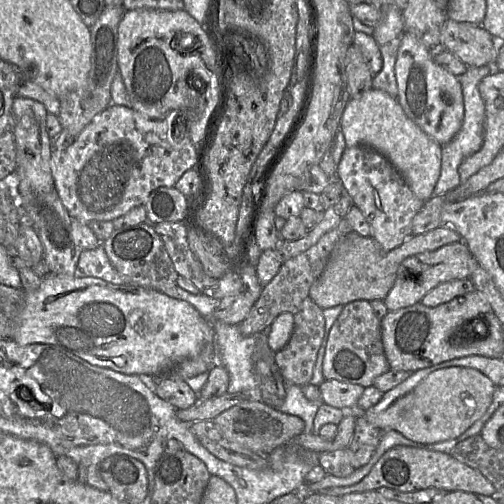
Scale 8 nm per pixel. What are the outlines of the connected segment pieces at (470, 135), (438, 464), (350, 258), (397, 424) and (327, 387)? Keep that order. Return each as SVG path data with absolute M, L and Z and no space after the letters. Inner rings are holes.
M493 65L478 67L468 66L465 73L459 76L464 103L463 124L457 134L448 143L441 146L441 170L432 196L447 194L460 185L458 168L464 159L476 153L483 144L485 105L479 93L479 83L487 75L495 72Z
M396 446L385 452L369 474L360 482L345 487L328 488L324 491L319 491L319 493L340 497L354 492L377 490L381 487L401 492L436 488L445 491L464 491L485 496L492 496L496 492L494 486L479 471L458 461L450 454L423 448Z
M439 226L424 234L412 235L400 246L385 251L373 237L363 237L352 231L333 248L323 272L310 287L309 296L322 309L344 306L356 300L384 300L395 283L398 268L404 259L461 240L461 235L454 228Z
M448 367L432 372L414 390L380 413L365 411L365 418L383 431L396 430L408 439L433 444L455 439L479 420L489 408L495 391L493 382L480 371Z
M324 379L319 384L319 389L325 404L341 408L346 413L356 414L357 403L365 388L361 385L335 379Z

